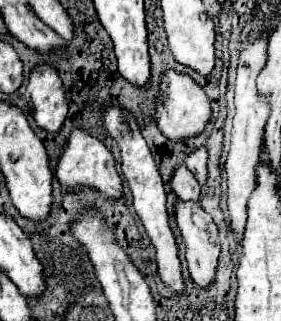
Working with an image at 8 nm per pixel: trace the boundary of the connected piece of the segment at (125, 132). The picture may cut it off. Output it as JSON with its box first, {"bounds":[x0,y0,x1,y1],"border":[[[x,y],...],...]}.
{"bounds":[104,104,184,294],"border":[[[112,104],[108,108],[104,108],[104,126],[122,150],[122,172],[124,172],[124,178],[128,180],[130,190],[132,190],[134,208],[136,208],[136,212],[138,212],[138,216],[146,228],[146,234],[148,234],[152,246],[156,248],[158,276],[172,294],[182,294],[184,292],[184,278],[182,278],[182,266],[180,266],[180,258],[178,258],[178,244],[176,244],[176,238],[174,238],[170,224],[168,224],[166,190],[162,184],[162,176],[156,168],[156,162],[150,154],[150,148],[148,148],[146,140],[142,138],[134,116],[124,112],[122,108],[116,108]]]}

